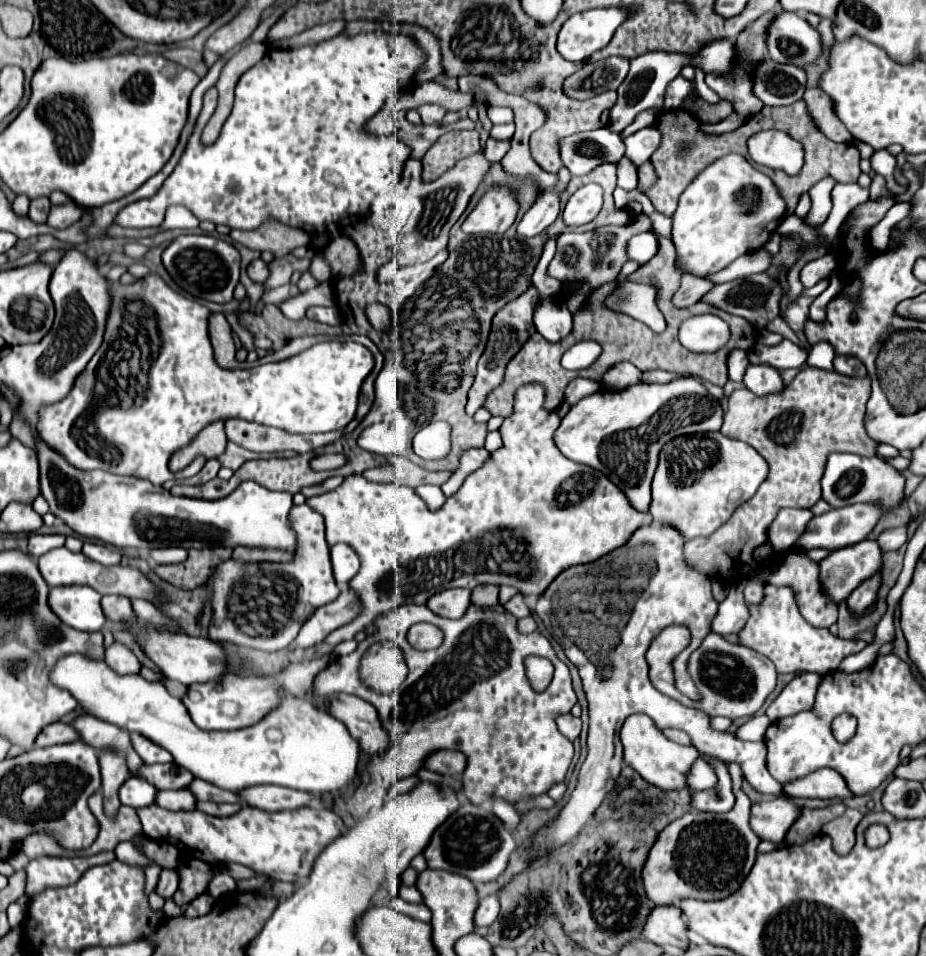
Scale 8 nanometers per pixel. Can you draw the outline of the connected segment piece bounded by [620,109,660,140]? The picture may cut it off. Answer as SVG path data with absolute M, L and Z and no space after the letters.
M649 109L648 111L643 111L642 113L638 114L634 120L634 123L626 127L626 129L620 133L620 137L624 140L636 131L654 123L654 121L656 121L657 114L655 113L657 111L660 111L660 109Z

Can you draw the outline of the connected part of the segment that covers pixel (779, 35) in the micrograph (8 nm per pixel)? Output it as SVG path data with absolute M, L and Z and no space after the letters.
M782 11L768 33L768 51L776 63L814 65L822 55L822 35L804 17Z

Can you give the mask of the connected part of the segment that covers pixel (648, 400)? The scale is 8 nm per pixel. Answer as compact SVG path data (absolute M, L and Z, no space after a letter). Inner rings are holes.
M688 375L672 379L666 385L660 383L636 383L622 391L612 389L598 389L596 393L580 399L576 405L570 407L568 415L562 419L560 429L556 431L556 445L558 449L572 461L584 463L592 469L598 469L604 473L612 483L618 485L618 489L628 497L632 507L640 513L648 513L650 507L650 483L658 465L658 455L662 447L680 435L688 433L704 433L704 431L720 431L722 427L722 407L720 401L716 401L708 389L704 387L700 377Z

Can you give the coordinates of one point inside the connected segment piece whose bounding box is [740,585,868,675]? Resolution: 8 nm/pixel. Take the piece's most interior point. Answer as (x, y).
(777, 630)

